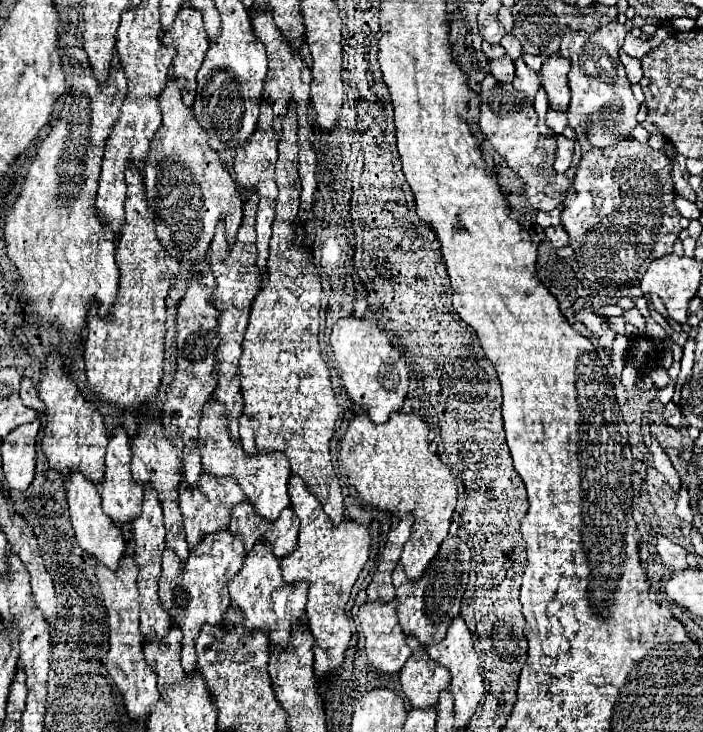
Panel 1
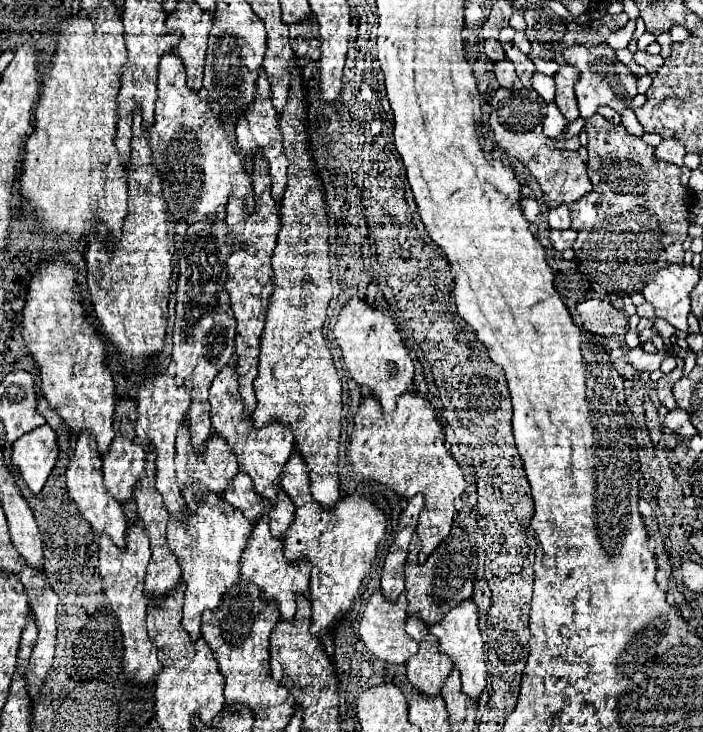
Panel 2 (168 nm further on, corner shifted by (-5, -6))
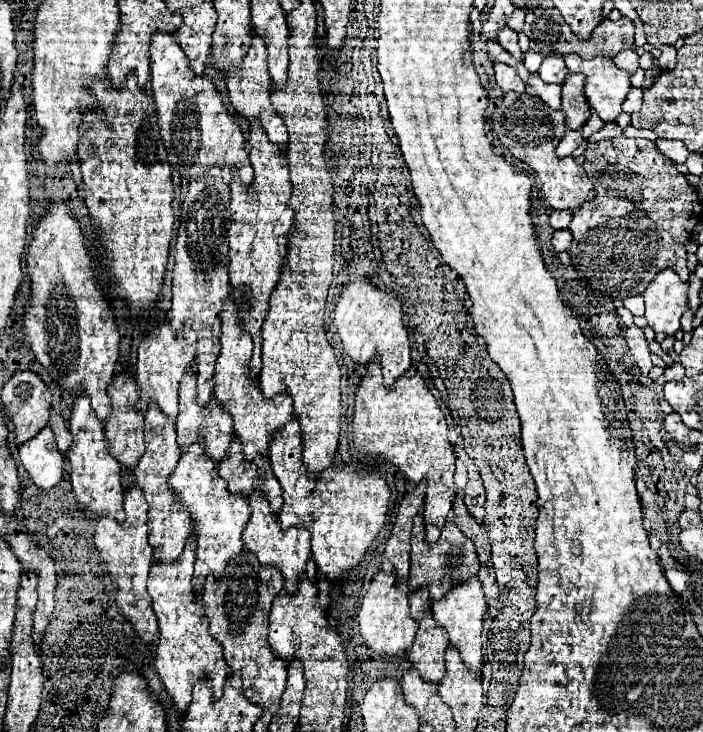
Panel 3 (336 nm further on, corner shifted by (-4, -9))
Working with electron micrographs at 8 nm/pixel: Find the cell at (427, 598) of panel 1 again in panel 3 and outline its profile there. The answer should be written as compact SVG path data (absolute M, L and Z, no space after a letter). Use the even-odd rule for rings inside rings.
M420 509L416 513L416 517L414 517L410 541L410 577L408 577L408 587L410 587L410 591L418 591L418 589L424 587L424 589L430 591L430 601L436 601L436 599L444 597L450 589L460 585L462 581L468 581L470 577L476 577L478 569L480 569L480 561L478 561L478 553L474 549L472 539L468 539L452 521L448 521L444 525L438 543L426 545L424 520L422 518L423 509Z

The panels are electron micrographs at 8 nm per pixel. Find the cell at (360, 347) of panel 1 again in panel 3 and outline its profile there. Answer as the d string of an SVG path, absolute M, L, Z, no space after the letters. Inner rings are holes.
M368 279L352 281L344 287L340 301L336 303L336 309L334 309L334 325L342 339L344 351L350 355L354 363L368 365L374 361L374 357L378 357L386 389L392 389L394 383L412 365L410 341L408 341L408 331L402 323L400 301L394 295L374 287Z

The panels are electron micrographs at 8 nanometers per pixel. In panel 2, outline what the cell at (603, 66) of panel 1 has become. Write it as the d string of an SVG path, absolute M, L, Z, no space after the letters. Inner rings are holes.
M599 44L599 46L591 46L591 48L587 48L587 46L567 48L563 52L563 60L571 66L577 66L581 72L581 76L575 84L581 118L591 118L599 106L611 106L617 112L629 108L631 98L637 94L637 88L635 88L637 78L629 72L627 66L617 62L615 50L609 44Z

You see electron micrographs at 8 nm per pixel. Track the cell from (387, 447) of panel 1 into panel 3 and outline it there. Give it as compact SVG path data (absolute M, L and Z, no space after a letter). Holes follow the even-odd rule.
M368 365L362 383L356 393L356 411L352 419L352 441L366 455L378 455L390 461L408 481L428 483L426 507L424 507L424 529L426 543L432 545L440 539L440 531L452 509L452 497L456 495L454 485L454 451L448 443L446 417L436 397L426 387L420 375L404 373L394 389L384 389L382 373L378 365Z

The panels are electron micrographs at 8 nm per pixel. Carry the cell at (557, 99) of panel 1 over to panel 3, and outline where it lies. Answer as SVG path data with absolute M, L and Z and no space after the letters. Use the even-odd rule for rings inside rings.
M582 73L566 75L562 83L562 113L568 129L580 129L590 117L586 97L582 97L582 85L584 85Z

